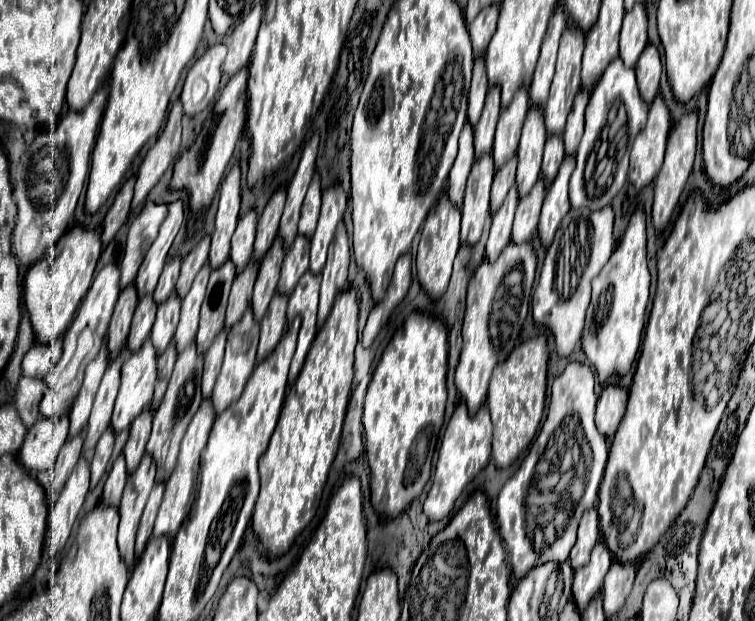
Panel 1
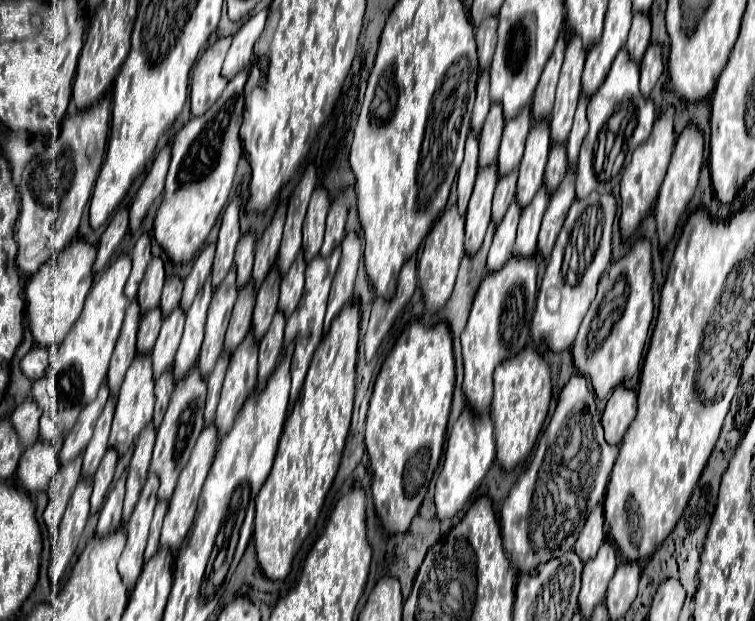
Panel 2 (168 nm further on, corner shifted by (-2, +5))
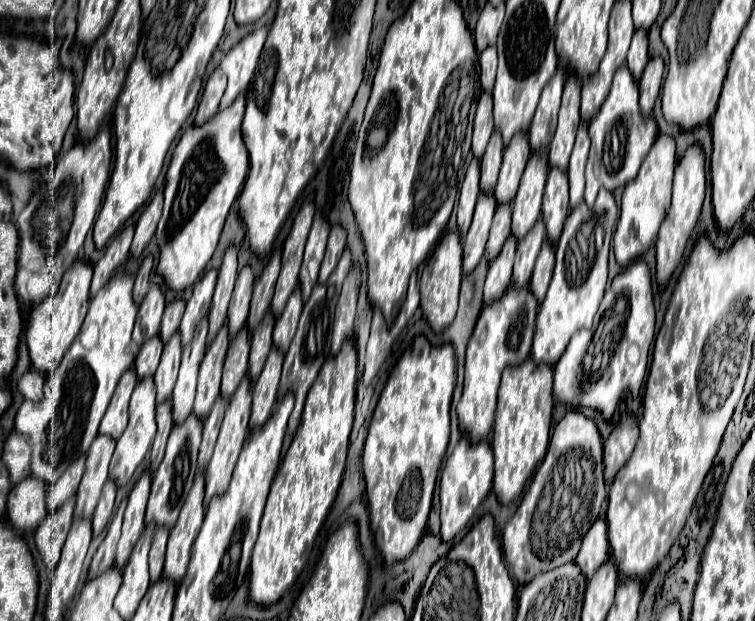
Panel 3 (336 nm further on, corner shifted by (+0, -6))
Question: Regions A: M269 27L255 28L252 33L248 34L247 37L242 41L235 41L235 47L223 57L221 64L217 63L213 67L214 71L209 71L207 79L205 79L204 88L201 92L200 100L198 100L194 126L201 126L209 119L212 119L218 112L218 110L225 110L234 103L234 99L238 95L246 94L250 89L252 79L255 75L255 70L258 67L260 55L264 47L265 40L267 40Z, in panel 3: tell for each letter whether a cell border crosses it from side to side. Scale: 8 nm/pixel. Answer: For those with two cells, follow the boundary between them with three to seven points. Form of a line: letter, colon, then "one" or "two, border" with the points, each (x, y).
A: two, border (216, 65), (225, 78), (225, 87), (219, 101), (220, 109)

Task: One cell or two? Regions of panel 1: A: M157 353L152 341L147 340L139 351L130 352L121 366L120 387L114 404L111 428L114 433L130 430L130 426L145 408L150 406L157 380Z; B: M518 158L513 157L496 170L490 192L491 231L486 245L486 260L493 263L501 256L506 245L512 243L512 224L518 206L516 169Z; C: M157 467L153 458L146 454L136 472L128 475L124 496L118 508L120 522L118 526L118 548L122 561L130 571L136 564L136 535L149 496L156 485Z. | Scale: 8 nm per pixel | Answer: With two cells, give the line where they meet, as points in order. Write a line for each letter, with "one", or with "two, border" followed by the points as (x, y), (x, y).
A: one
B: two, border (514, 184), (504, 200), (492, 216)
C: one

